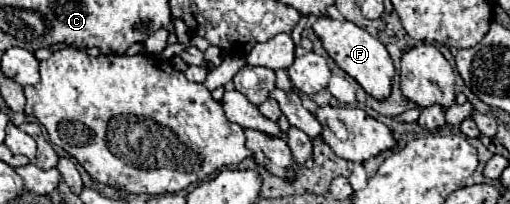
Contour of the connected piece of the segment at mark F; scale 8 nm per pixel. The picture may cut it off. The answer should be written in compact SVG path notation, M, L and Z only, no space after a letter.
M319 16L313 24L313 30L319 36L327 54L337 62L337 66L341 70L345 70L351 78L355 78L367 94L371 94L373 98L379 98L379 100L385 100L389 96L395 68L393 68L393 60L391 60L389 52L375 36L371 36L367 30L355 26L349 20L335 20L329 16Z

